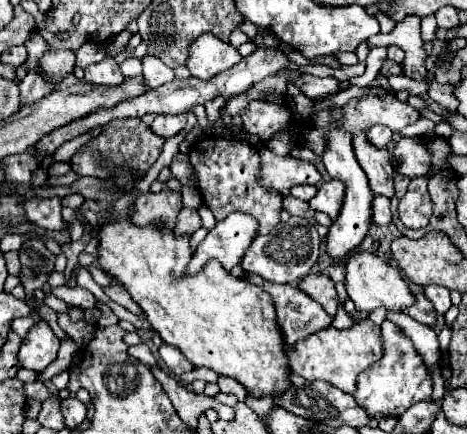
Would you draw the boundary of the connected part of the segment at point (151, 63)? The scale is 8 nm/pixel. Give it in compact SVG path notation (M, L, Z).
M143 56L141 58L141 64L143 64L143 76L145 76L145 82L149 88L157 88L161 84L167 84L169 80L175 80L173 76L173 70L169 66L165 66L161 62L161 58L157 56Z

